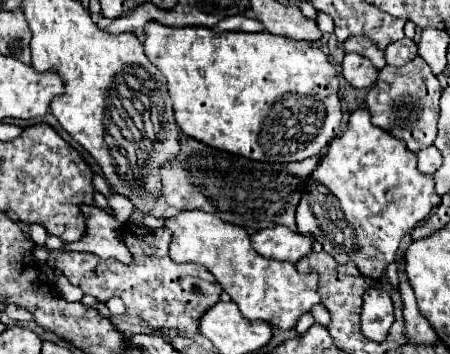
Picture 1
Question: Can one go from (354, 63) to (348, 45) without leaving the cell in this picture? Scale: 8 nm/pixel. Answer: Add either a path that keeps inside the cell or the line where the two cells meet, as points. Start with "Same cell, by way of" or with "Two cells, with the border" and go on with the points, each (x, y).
Two cells, with the border (346, 53), (362, 54), (363, 56), (366, 56), (373, 63), (373, 66), (376, 66), (378, 68), (378, 70)

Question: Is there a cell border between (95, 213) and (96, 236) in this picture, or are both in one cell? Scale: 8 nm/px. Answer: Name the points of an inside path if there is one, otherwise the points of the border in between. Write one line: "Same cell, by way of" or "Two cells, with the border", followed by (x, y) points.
Same cell, by way of (95, 225)

